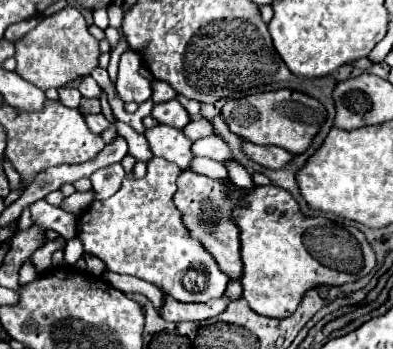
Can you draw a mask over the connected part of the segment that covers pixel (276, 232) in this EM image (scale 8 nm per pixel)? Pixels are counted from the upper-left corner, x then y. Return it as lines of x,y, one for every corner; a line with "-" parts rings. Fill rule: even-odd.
219,179
231,193
237,193
243,205
233,207
233,223
239,227
239,239
241,239
241,261
243,261
243,297
251,305
253,311
267,317
287,317
295,311
297,303
303,297
303,291
311,289
311,285
343,285
351,281
353,277
359,277
363,269
375,267
375,255
365,239
365,235
347,223
339,225
329,221
327,217
303,217
299,213
299,207
295,199
281,187
265,185
265,187
253,187
253,189
241,189
229,179
-
359,261
359,269
351,269

